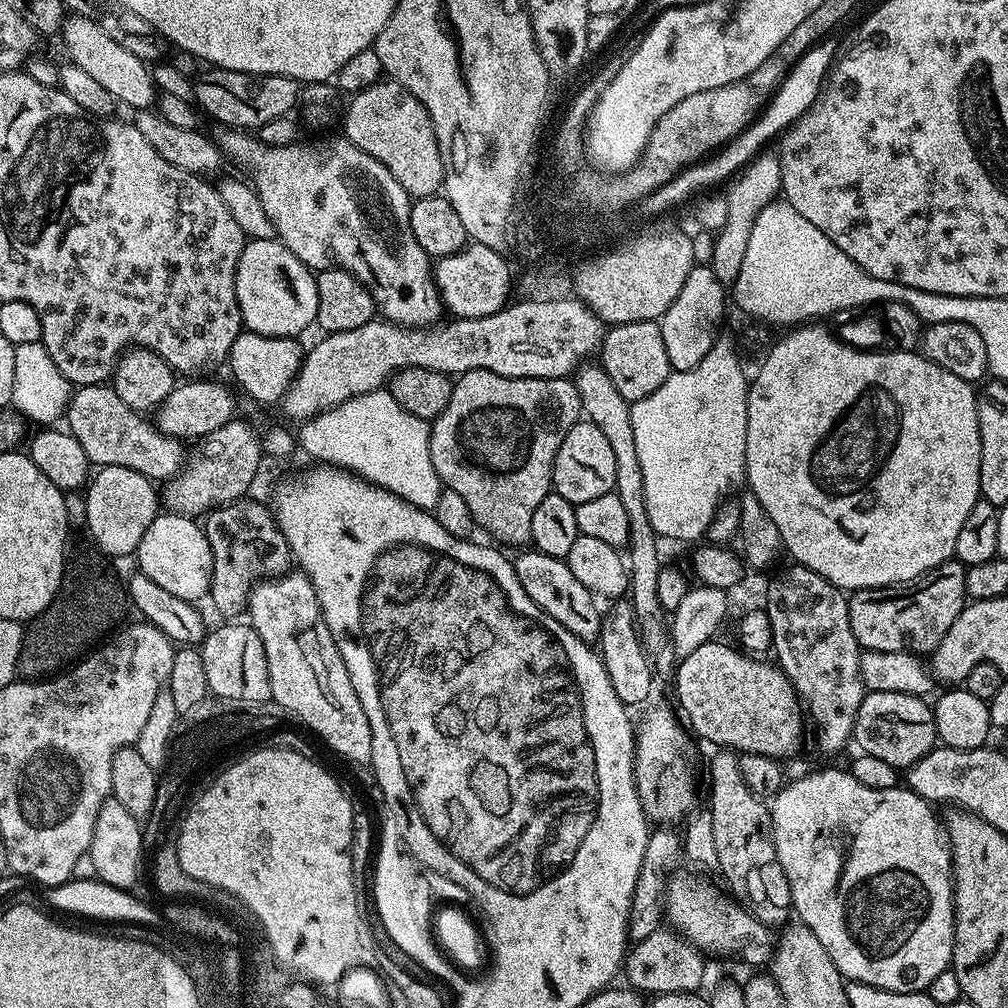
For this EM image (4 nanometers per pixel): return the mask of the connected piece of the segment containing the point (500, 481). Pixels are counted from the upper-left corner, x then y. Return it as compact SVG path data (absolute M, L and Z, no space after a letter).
M490 370L465 372L453 383L446 410L431 421L430 462L434 462L441 485L463 498L481 529L485 528L494 539L501 540L496 541L501 545L524 546L532 539L530 522L534 510L538 510L538 502L553 491L552 463L558 446L562 446L562 438L566 438L581 416L579 392L571 379L527 380L506 378Z

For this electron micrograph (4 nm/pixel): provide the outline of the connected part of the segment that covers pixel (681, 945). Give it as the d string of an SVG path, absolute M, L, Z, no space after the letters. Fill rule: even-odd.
M668 926L657 928L650 938L631 945L622 969L627 987L641 994L670 994L672 991L697 991L704 980L705 953L695 948L685 936Z

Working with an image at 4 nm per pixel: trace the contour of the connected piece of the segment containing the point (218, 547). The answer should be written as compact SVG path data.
M253 498L232 500L203 517L202 527L212 555L212 581L208 596L224 618L236 618L248 606L248 596L261 580L285 575L293 563L292 551L276 525L273 509Z

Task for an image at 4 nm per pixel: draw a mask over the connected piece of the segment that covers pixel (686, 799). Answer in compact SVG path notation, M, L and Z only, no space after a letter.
M654 708L641 722L639 720L636 728L636 789L649 821L656 824L683 821L697 803L694 776L686 762L688 732L677 713L673 712L668 708Z

